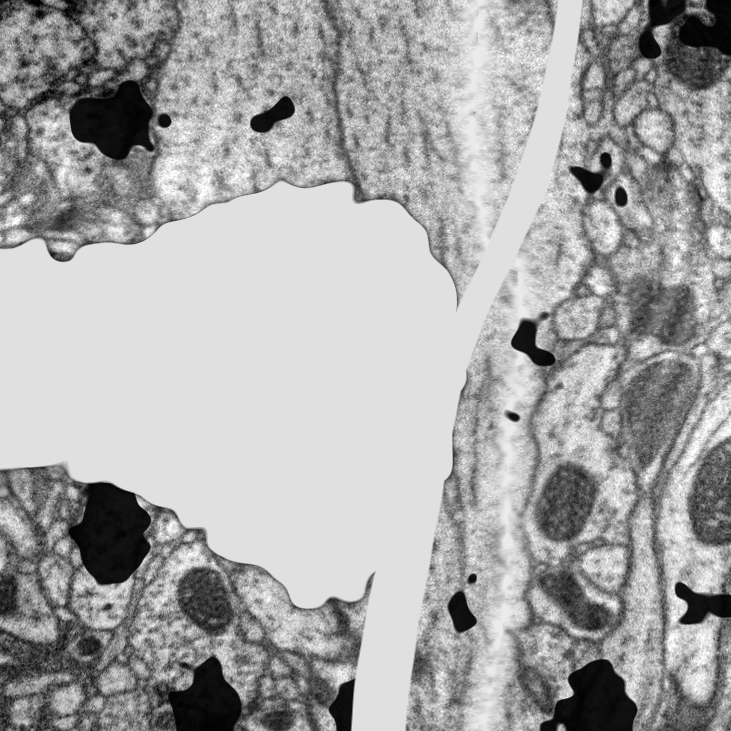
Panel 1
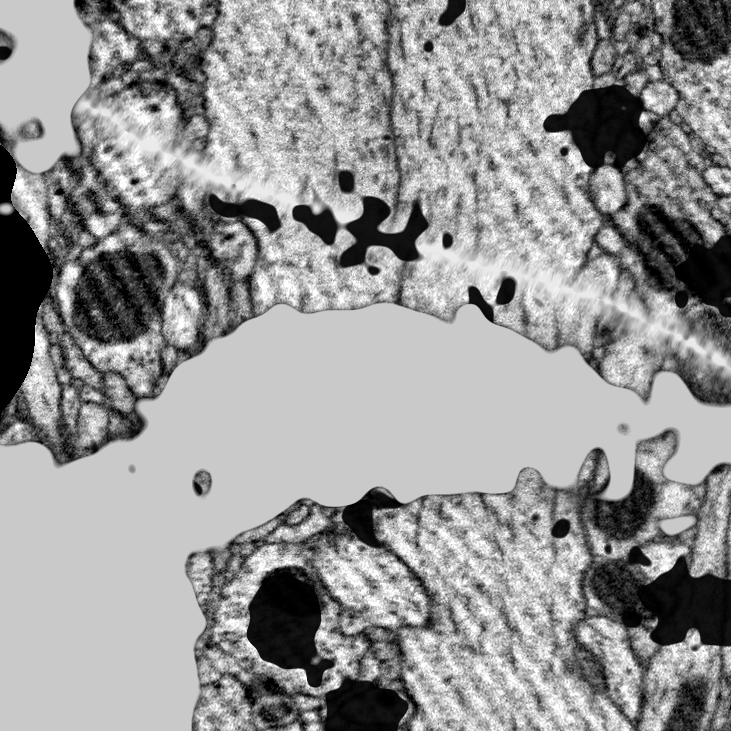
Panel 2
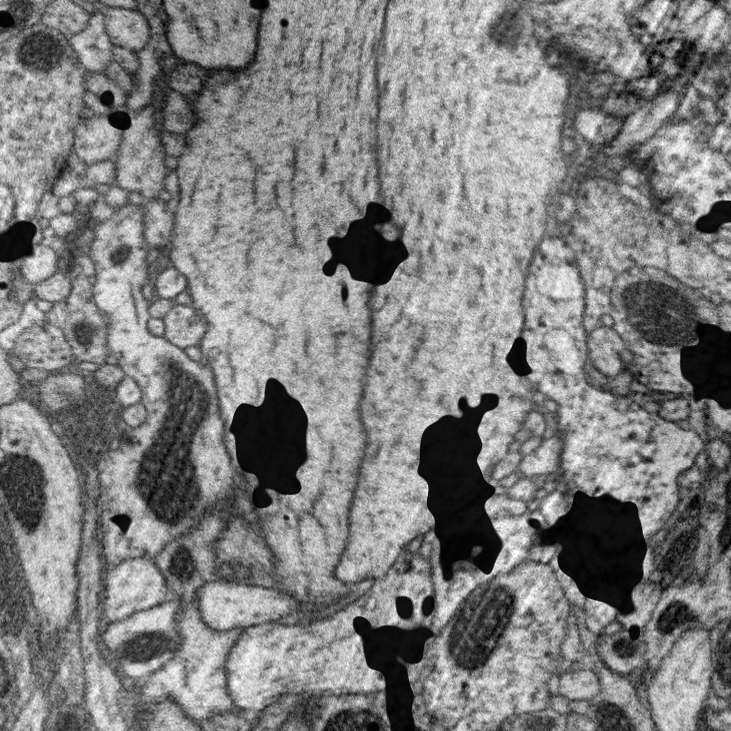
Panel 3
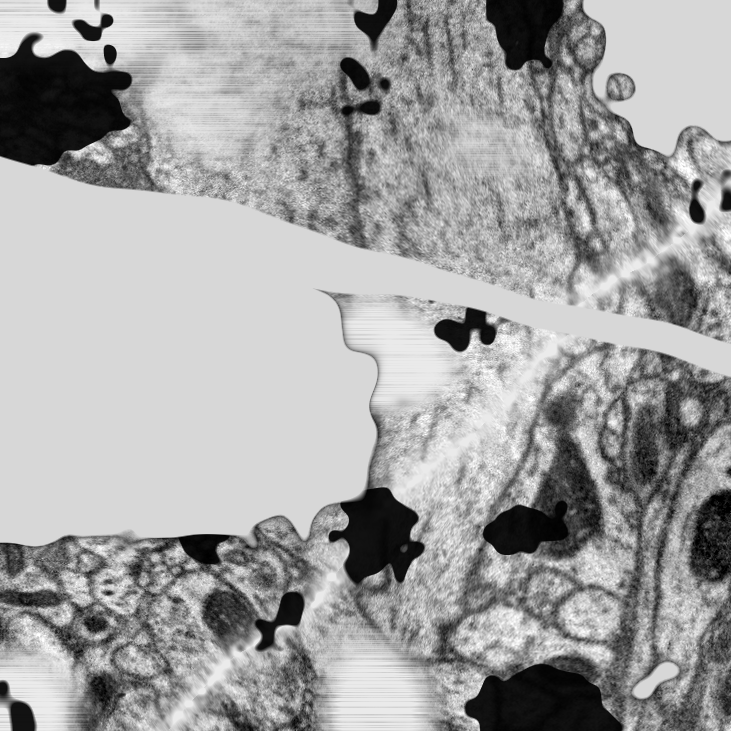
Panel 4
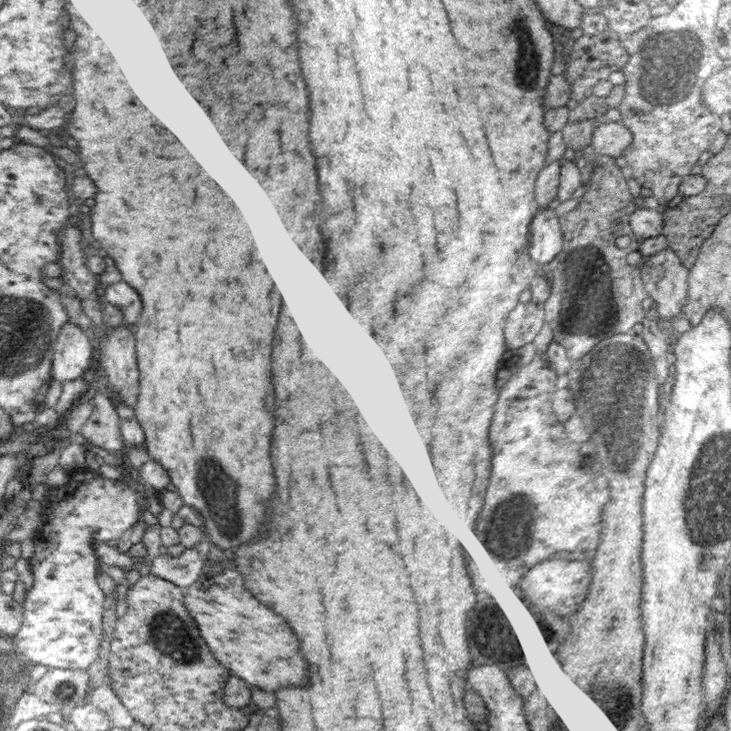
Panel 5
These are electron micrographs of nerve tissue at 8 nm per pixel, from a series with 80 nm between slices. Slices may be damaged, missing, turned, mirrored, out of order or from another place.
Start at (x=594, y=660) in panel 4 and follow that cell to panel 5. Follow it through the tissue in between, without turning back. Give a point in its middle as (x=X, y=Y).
(x=496, y=638)

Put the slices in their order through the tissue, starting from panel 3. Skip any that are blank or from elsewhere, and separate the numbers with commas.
3, 4, 1, 2, 5

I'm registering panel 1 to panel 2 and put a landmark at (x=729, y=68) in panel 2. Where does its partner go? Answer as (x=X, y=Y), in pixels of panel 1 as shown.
(x=728, y=100)

